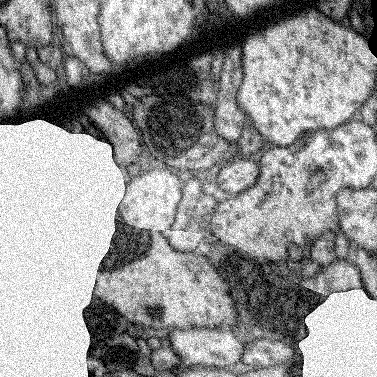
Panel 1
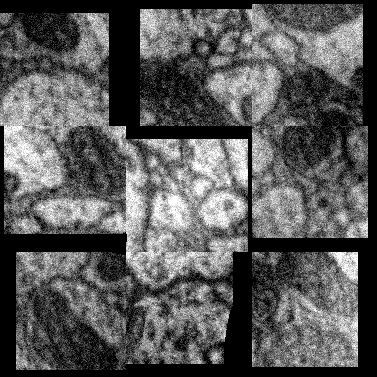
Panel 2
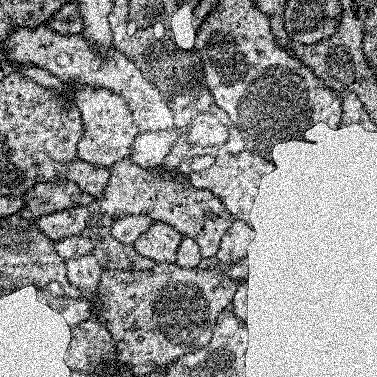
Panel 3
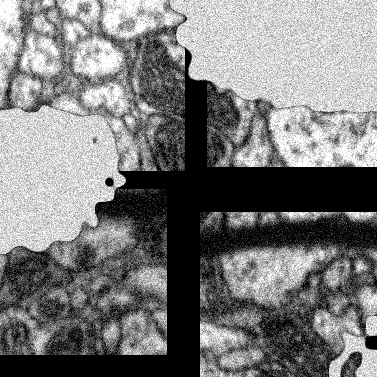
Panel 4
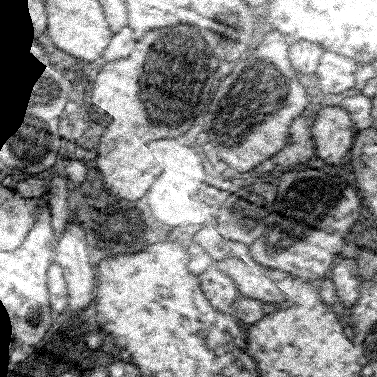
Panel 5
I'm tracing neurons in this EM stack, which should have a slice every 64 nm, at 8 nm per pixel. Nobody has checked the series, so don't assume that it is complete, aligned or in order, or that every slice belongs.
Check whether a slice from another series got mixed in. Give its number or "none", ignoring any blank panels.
3

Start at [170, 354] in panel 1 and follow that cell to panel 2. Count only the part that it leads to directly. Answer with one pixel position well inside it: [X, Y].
[23, 227]

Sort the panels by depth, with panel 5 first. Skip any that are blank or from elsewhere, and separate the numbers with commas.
5, 4, 2, 1

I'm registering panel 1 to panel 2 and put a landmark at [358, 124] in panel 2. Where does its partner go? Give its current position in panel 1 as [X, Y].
[147, 357]

